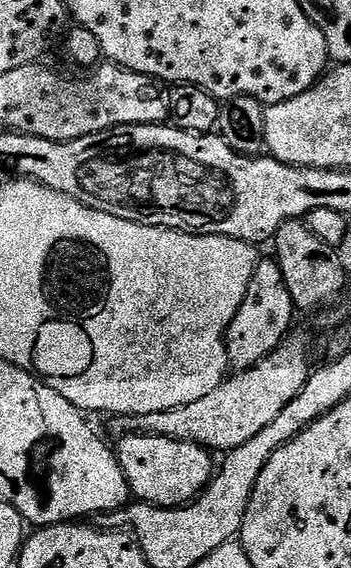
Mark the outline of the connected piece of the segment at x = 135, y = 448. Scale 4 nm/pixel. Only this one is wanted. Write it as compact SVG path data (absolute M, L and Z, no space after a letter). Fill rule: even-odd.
M129 433L119 436L116 443L118 462L131 494L147 505L163 505L166 509L188 505L210 484L216 472L216 461L214 465L210 458L213 456L191 441L161 437L158 434Z

